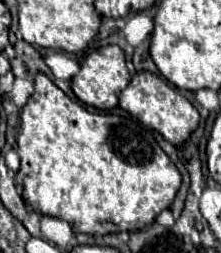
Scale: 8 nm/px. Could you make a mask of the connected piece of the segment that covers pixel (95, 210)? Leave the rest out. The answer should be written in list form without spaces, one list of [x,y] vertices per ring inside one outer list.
[[[39,72],[35,76],[35,92],[29,98],[29,102],[23,106],[21,110],[21,130],[17,136],[17,152],[21,158],[21,168],[19,168],[19,178],[23,178],[23,198],[25,202],[39,214],[47,214],[47,216],[55,216],[61,218],[71,226],[75,234],[85,232],[85,234],[117,234],[117,232],[125,232],[125,230],[141,230],[147,228],[149,224],[153,224],[153,220],[157,218],[157,214],[165,208],[171,206],[179,186],[181,186],[181,174],[175,168],[175,164],[169,160],[169,156],[163,152],[163,148],[157,144],[153,130],[145,128],[139,120],[135,118],[123,118],[123,116],[113,116],[113,114],[99,114],[99,112],[89,112],[85,110],[85,106],[81,106],[79,102],[73,102],[61,88],[57,88],[53,84],[51,78],[47,78],[43,72]]]

